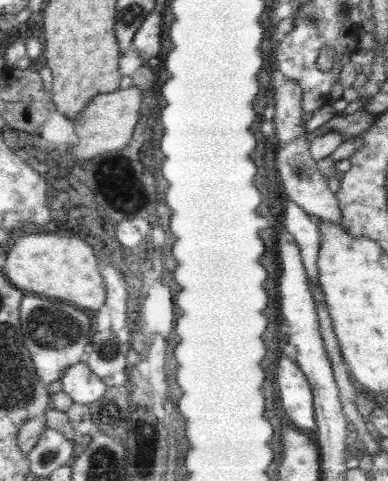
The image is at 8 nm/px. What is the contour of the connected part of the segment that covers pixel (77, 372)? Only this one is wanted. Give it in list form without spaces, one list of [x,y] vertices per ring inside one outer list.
[[[84,363],[68,367],[60,381],[62,391],[68,394],[74,403],[89,405],[100,400],[107,390],[103,379],[96,376]]]

